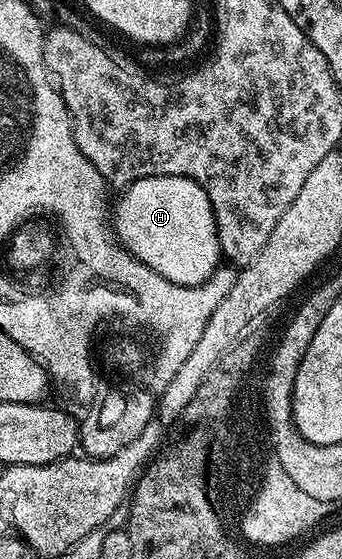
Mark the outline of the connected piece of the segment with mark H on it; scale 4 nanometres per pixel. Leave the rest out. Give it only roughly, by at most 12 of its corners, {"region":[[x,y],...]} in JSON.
{"region":[[138,177],[113,205],[131,256],[178,285],[221,264],[199,182]]}

